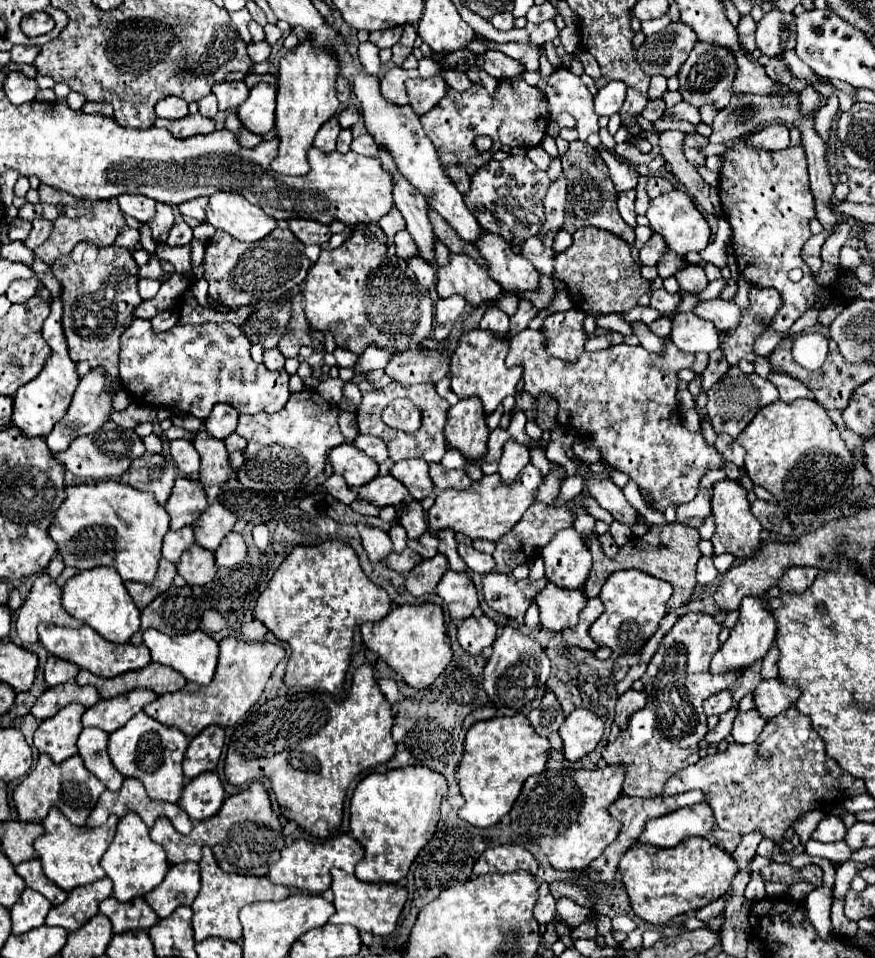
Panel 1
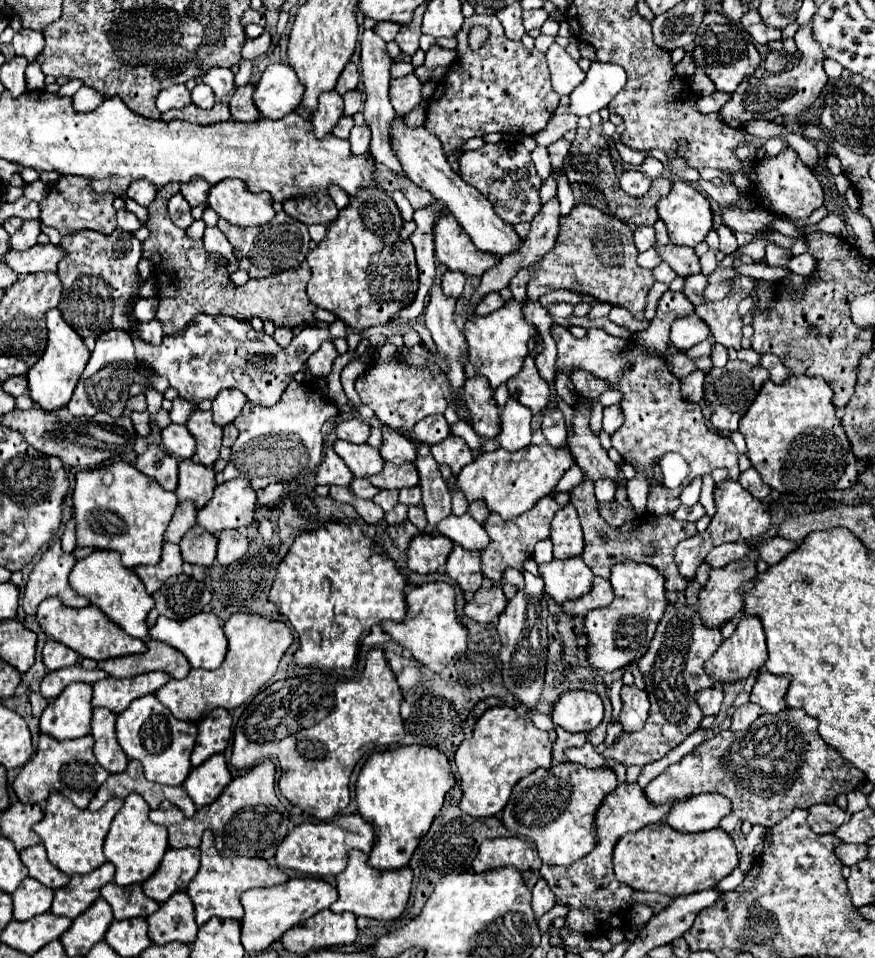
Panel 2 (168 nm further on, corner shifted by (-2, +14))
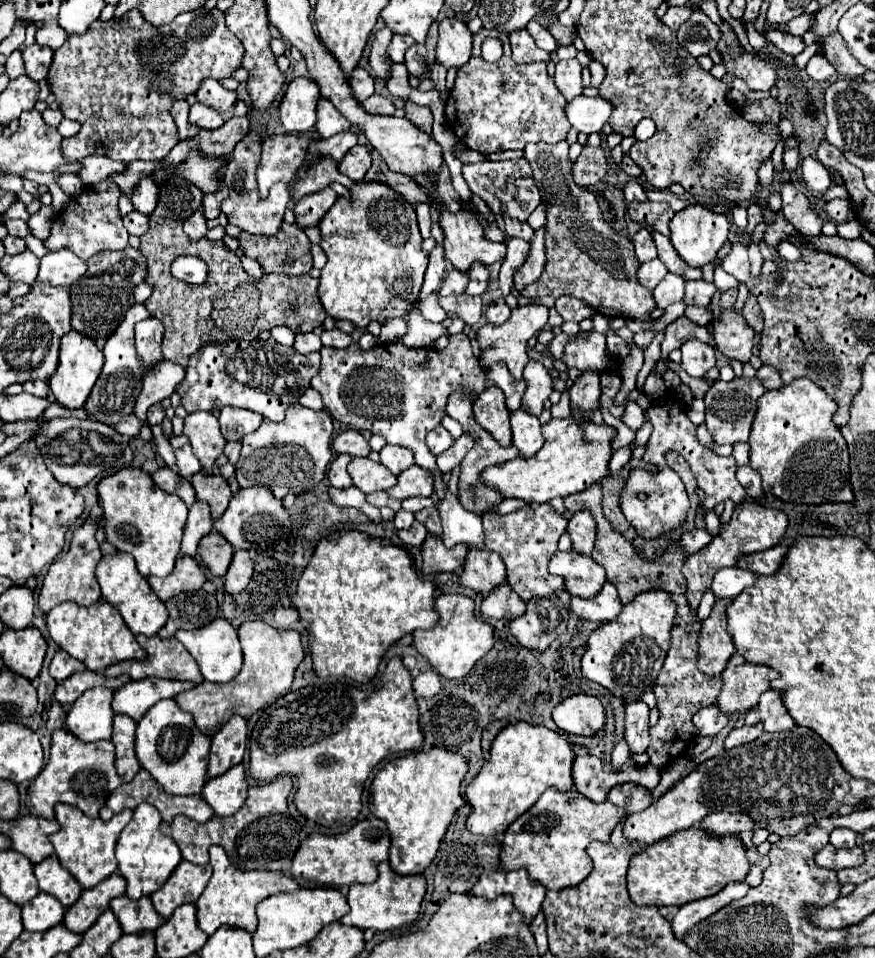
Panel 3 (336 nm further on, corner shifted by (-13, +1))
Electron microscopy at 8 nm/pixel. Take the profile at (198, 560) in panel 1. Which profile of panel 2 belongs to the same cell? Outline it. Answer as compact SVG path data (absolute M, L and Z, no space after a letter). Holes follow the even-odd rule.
M193 526L181 540L181 554L189 564L211 566L217 554L217 536L209 534L201 526Z

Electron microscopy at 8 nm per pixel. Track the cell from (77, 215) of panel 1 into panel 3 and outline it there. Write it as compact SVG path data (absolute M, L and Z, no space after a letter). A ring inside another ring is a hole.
M102 181L100 185L86 187L82 195L70 199L66 209L54 219L52 233L44 241L44 245L50 251L58 249L70 249L84 261L100 251L116 251L128 247L128 231L122 225L122 217L118 213L118 199L120 199L120 187L114 181Z

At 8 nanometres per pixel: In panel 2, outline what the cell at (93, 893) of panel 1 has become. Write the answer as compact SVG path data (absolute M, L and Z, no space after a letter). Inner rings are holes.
M105 862L97 870L81 876L71 876L71 882L65 888L55 890L51 912L57 916L77 918L81 912L85 912L97 898L103 884L111 882L115 876L115 868L111 862Z

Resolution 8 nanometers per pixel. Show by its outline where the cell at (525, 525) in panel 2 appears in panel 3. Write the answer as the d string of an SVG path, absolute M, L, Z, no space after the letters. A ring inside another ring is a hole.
M532 503L524 508L508 513L508 515L482 515L484 533L486 533L486 549L496 551L506 569L508 569L508 585L520 599L544 597L554 593L556 589L564 589L560 577L552 577L548 573L548 561L556 553L556 541L566 533L568 519L560 515L549 504Z

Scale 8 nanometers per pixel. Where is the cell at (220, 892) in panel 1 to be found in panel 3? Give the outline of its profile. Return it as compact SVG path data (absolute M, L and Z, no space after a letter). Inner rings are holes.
M218 845L210 847L210 865L214 867L212 879L206 885L204 893L200 895L200 899L196 901L196 909L198 909L198 925L206 935L212 935L218 927L222 925L230 925L230 927L240 927L246 929L250 933L256 931L256 913L254 907L276 893L294 893L298 891L298 883L284 875L284 873L272 873L272 871L240 871L234 869L230 859L226 857L224 849Z

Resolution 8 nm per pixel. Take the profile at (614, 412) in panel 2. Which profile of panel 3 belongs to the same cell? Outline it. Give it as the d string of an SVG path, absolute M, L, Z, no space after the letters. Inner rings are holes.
M630 401L626 407L626 413L620 417L624 425L628 425L632 431L638 431L644 425L644 411L636 405L636 401Z

